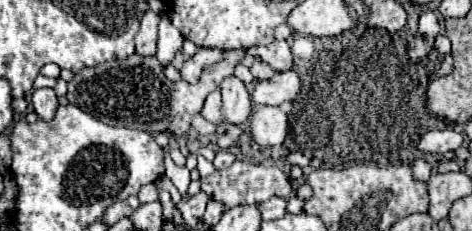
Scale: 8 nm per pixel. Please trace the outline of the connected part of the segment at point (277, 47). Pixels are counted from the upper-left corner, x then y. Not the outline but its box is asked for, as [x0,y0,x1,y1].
[250,41,292,71]

